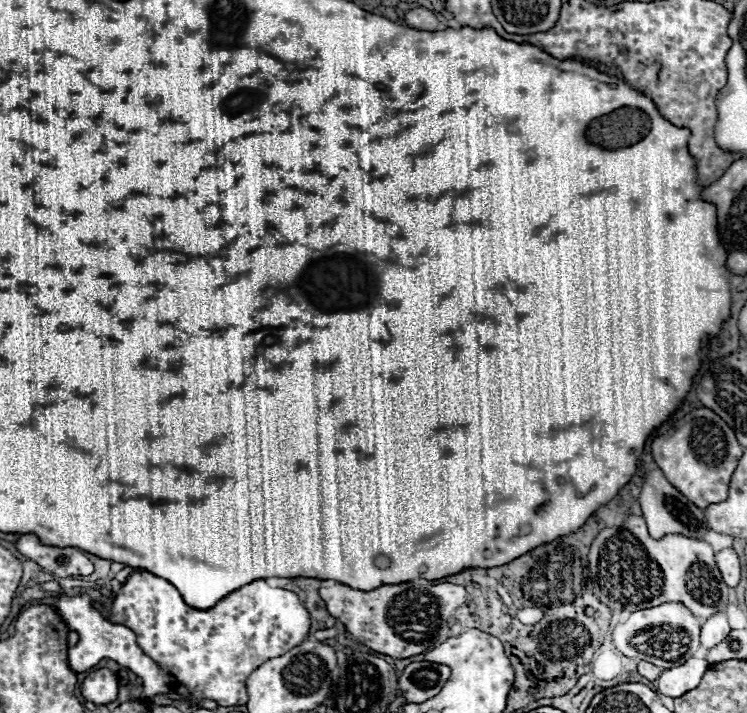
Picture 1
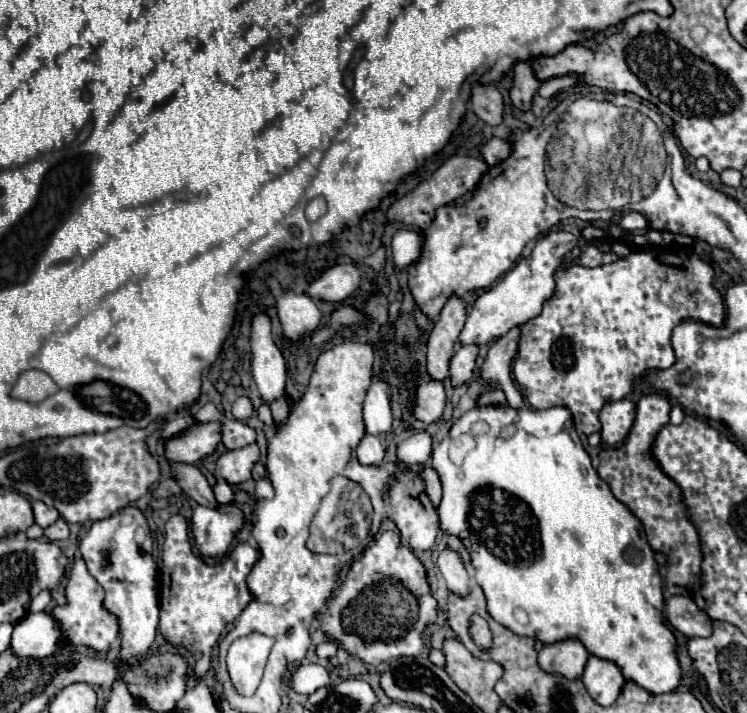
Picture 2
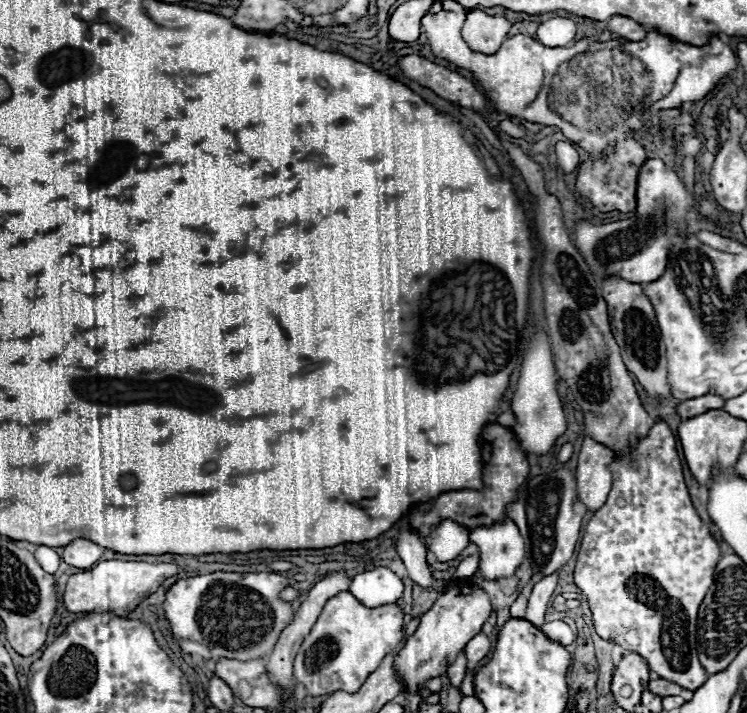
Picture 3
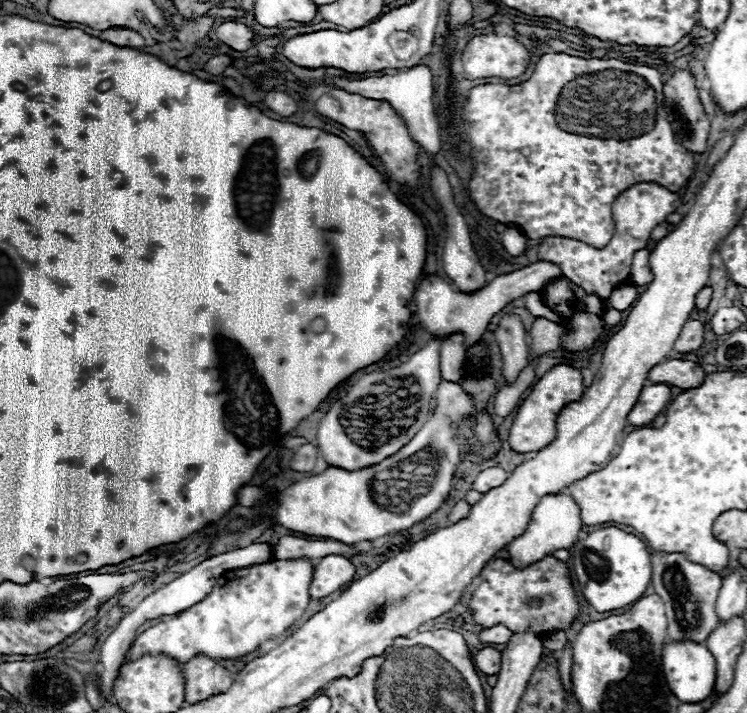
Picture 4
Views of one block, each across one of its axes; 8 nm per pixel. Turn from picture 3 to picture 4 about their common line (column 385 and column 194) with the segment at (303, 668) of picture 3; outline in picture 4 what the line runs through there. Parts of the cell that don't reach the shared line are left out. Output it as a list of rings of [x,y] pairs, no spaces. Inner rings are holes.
[[[270,560],[250,568],[228,570],[218,578],[206,600],[138,634],[126,654],[126,662],[134,662],[142,654],[164,654],[180,664],[194,656],[208,656],[216,662],[242,658],[258,650],[262,642],[280,636],[304,614],[310,602],[310,580],[312,560]]]

